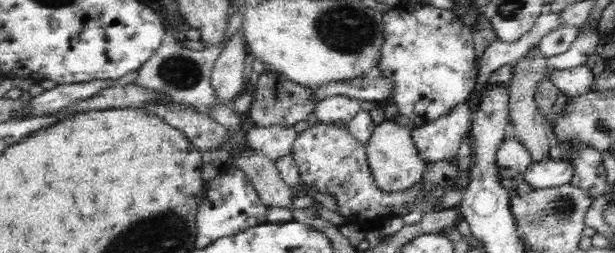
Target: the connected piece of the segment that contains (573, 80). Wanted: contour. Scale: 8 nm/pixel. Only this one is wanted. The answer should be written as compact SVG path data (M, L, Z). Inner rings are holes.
M586 65L574 69L549 70L548 78L558 88L560 94L569 97L588 93L594 83L592 70Z

